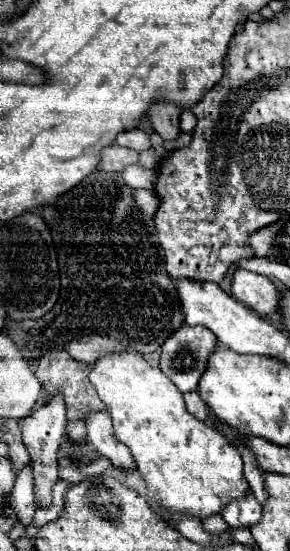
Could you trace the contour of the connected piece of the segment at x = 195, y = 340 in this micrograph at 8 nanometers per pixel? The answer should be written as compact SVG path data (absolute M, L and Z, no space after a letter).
M184 324L180 330L176 330L164 344L160 350L160 370L176 384L176 388L180 392L190 392L190 390L198 390L198 382L206 370L206 362L208 362L208 354L212 354L212 350L216 350L218 340L214 336L212 330L204 328L204 326L188 326Z

